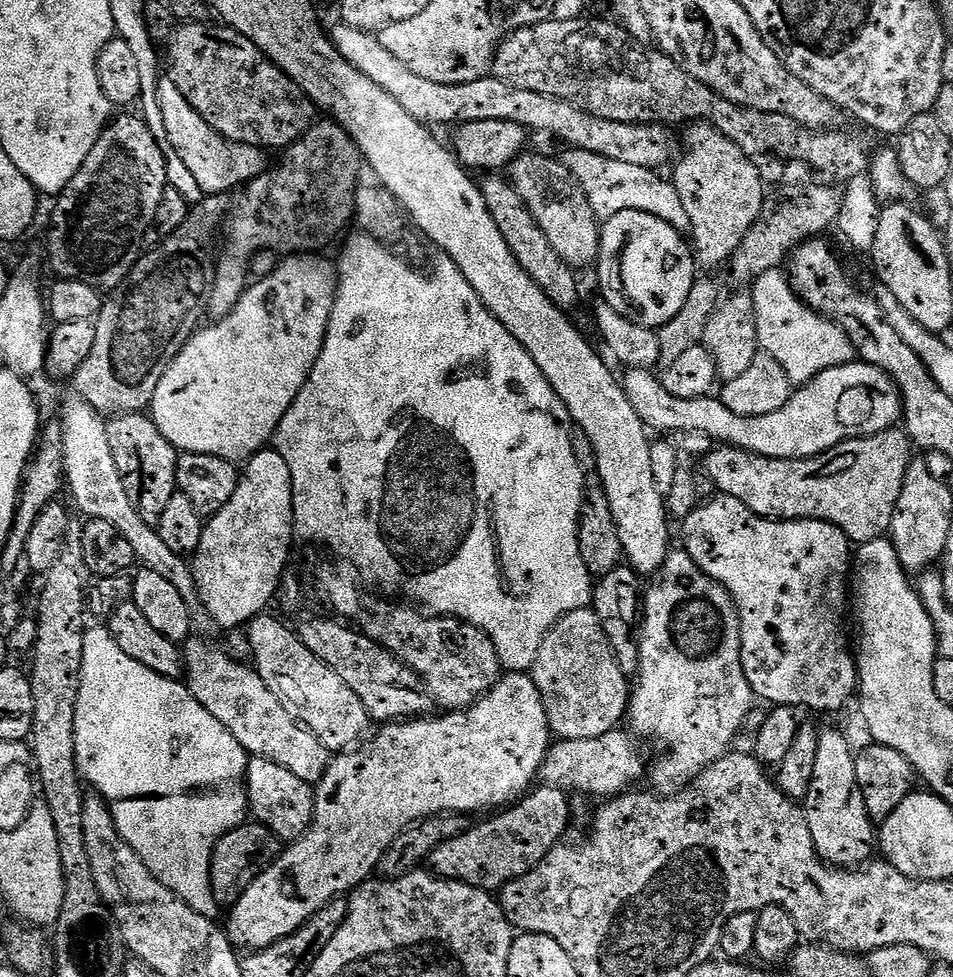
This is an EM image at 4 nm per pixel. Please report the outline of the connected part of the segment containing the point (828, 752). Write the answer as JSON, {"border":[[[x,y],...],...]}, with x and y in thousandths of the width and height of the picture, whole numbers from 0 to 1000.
{"border":[[[864,746],[858,755],[858,776],[854,780],[854,796],[848,810],[848,817],[842,823],[844,830],[848,832],[848,844],[854,858],[856,873],[860,875],[866,885],[876,886],[882,890],[894,890],[899,886],[910,885],[916,879],[915,868],[917,872],[921,864],[920,849],[916,839],[911,836],[911,826],[900,805],[898,775],[899,771],[896,766],[894,770],[893,759],[879,746]]]}

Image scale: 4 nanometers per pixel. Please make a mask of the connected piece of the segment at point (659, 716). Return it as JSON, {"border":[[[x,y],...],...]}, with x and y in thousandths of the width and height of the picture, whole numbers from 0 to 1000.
{"border":[[[721,563],[702,564],[695,578],[695,584],[692,586],[693,595],[685,600],[684,603],[679,603],[678,609],[674,614],[674,638],[669,643],[669,663],[672,659],[672,697],[666,697],[665,703],[661,708],[659,719],[659,727],[657,730],[658,740],[663,740],[662,748],[668,754],[685,753],[688,757],[694,757],[701,765],[701,775],[693,782],[693,798],[697,802],[714,802],[709,805],[722,805],[726,799],[735,793],[741,786],[747,785],[753,779],[759,778],[765,773],[768,760],[772,757],[772,752],[776,749],[776,744],[781,741],[781,736],[789,729],[789,716],[791,718],[791,709],[787,698],[781,689],[779,682],[779,665],[776,664],[776,627],[772,625],[772,617],[768,615],[768,610],[761,602],[753,597],[752,594],[747,594],[741,586],[735,583],[735,580],[729,577],[724,571]]]}

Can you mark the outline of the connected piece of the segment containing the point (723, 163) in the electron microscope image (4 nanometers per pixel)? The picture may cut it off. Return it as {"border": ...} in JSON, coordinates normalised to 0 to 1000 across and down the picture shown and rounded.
{"border":[[[742,125],[731,126],[722,135],[722,157],[708,165],[709,197],[714,200],[714,209],[722,220],[722,229],[726,232],[724,246],[736,275],[751,274],[754,270],[763,271],[775,250],[791,231],[804,202],[802,184],[797,181],[799,173],[789,167],[789,163],[776,153],[771,143],[762,141],[752,131]]]}

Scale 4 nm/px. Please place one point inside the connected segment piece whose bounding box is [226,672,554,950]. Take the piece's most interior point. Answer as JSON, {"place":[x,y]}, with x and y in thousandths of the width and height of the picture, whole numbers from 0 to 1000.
{"place":[509,774]}

